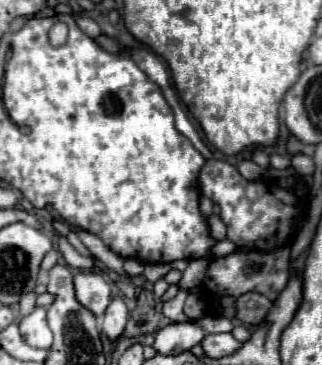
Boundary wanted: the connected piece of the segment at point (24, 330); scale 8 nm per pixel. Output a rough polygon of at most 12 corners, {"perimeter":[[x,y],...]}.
{"perimeter":[[46,307],[22,317],[20,333],[30,347],[52,345]]}

